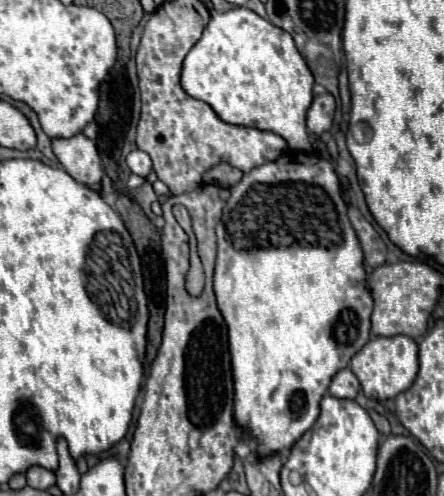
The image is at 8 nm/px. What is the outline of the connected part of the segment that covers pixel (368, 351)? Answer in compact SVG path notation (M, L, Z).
M376 336L366 342L366 346L350 362L350 370L362 384L362 390L368 398L390 400L396 394L408 390L418 374L418 344L410 336Z

